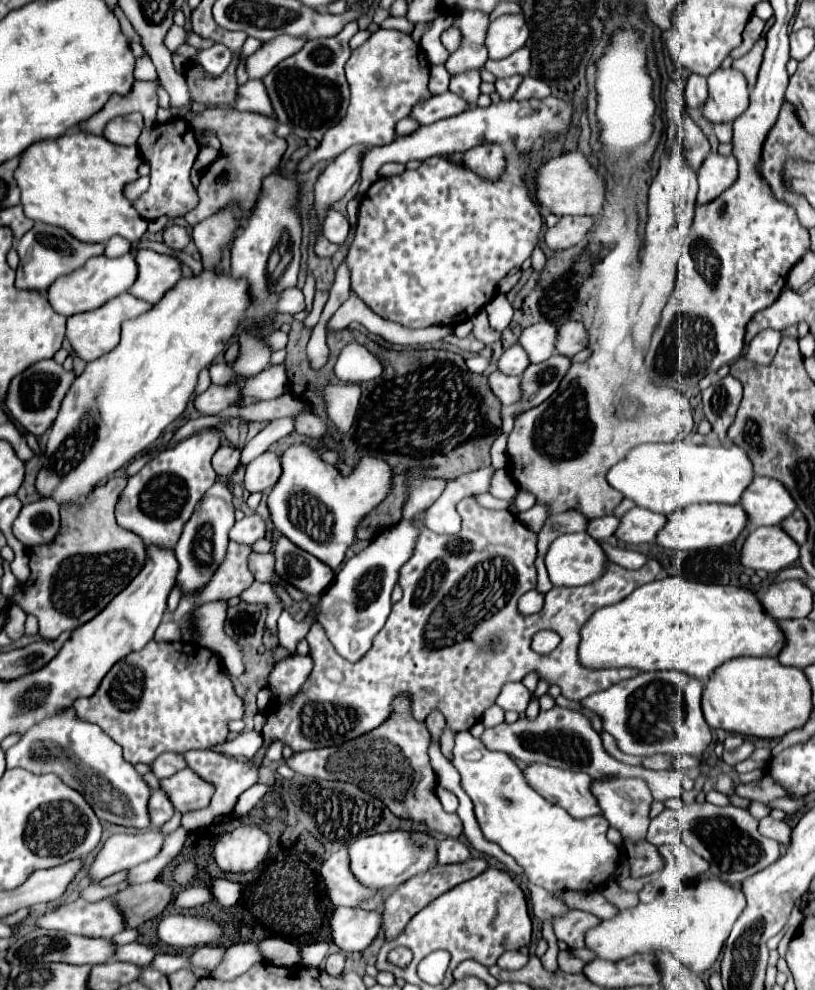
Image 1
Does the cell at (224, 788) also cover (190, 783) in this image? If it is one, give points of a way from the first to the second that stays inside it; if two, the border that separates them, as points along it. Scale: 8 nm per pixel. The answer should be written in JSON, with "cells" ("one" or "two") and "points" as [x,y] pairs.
{"cells":"two","points":[[182,814],[192,810],[207,808],[211,804],[211,799],[215,792],[215,786],[212,786],[211,782],[200,778],[196,771],[188,768]]}

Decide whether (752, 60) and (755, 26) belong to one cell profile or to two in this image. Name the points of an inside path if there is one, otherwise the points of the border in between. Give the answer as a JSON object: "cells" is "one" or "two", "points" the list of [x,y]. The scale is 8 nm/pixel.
{"cells":"two","points":[[733,60],[742,57],[743,55],[746,55],[753,48],[753,45],[764,35]]}

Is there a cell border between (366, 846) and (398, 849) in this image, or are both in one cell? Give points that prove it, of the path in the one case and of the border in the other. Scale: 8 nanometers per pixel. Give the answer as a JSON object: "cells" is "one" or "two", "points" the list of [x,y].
{"cells":"one","points":[[379,854]]}

